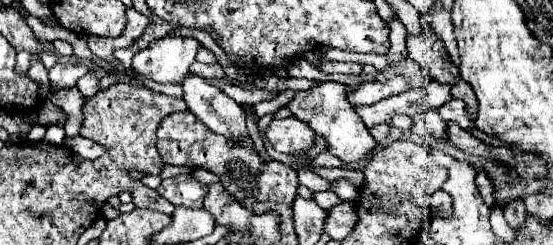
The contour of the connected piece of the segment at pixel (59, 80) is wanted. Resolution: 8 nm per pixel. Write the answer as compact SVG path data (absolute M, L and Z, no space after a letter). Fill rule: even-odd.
M57 63L49 69L49 81L53 87L73 87L87 73L89 67L81 67L81 63Z

